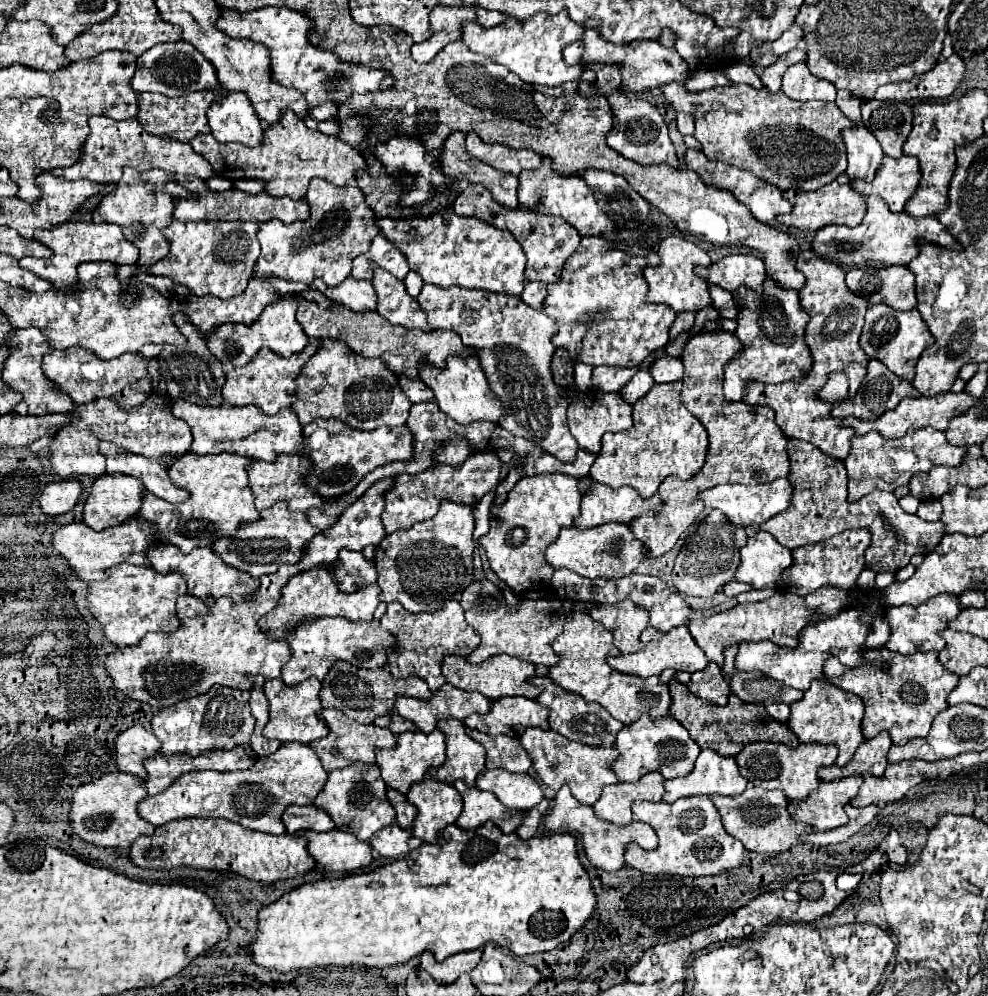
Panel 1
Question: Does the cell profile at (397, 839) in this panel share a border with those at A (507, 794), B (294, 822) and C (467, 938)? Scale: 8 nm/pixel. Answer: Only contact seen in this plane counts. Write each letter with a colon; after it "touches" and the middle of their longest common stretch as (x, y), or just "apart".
A: apart
B: apart
C: touches (401, 858)

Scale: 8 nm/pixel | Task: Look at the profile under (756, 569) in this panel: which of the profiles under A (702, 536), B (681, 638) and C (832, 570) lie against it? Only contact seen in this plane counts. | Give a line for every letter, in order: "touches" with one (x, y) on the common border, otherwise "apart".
A: touches (739, 556)
B: apart
C: touches (786, 569)

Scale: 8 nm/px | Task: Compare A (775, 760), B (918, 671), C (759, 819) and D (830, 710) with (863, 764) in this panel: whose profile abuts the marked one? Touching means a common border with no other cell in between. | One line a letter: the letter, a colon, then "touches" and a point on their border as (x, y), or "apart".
A: touches (821, 767)
B: touches (880, 732)
C: apart
D: touches (851, 757)

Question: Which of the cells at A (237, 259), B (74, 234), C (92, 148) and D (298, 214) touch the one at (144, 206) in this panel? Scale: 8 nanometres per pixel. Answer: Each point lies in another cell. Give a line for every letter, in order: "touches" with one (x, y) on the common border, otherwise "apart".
A: touches (168, 245)
B: touches (123, 234)
C: touches (143, 170)
D: touches (181, 184)

